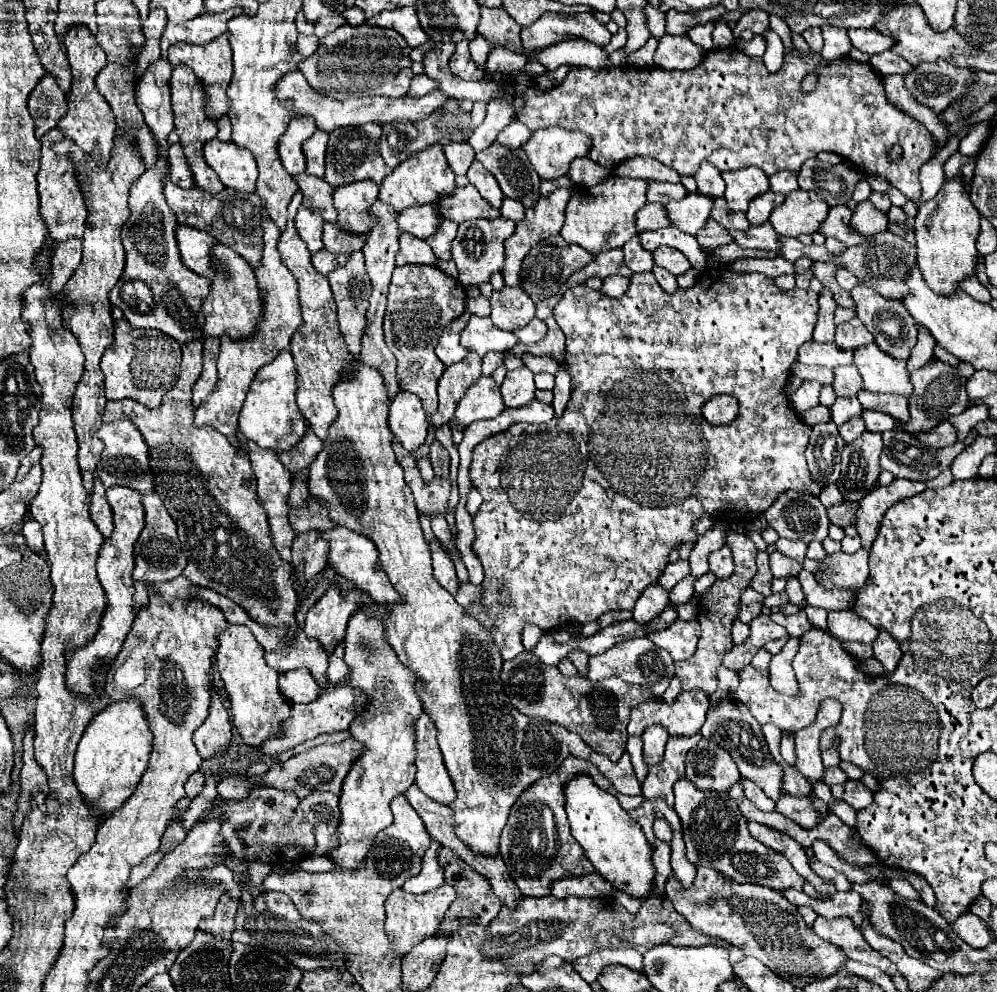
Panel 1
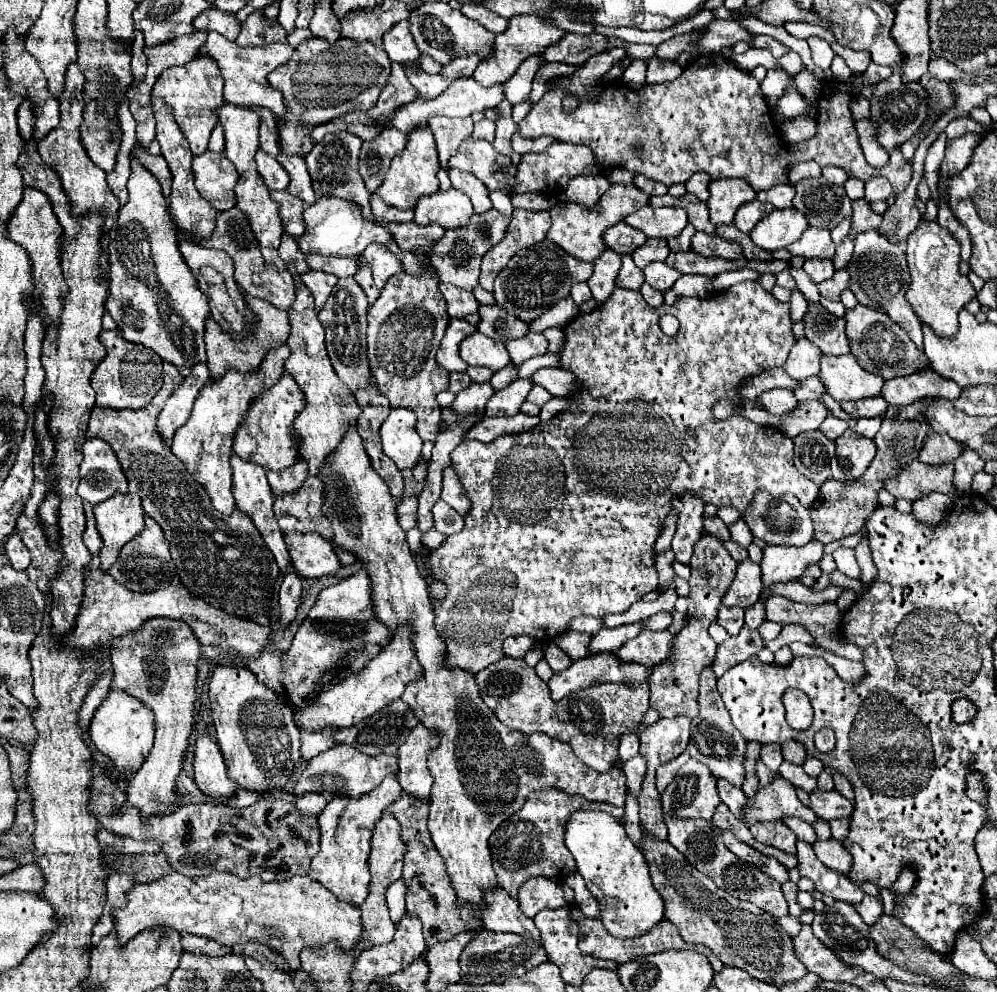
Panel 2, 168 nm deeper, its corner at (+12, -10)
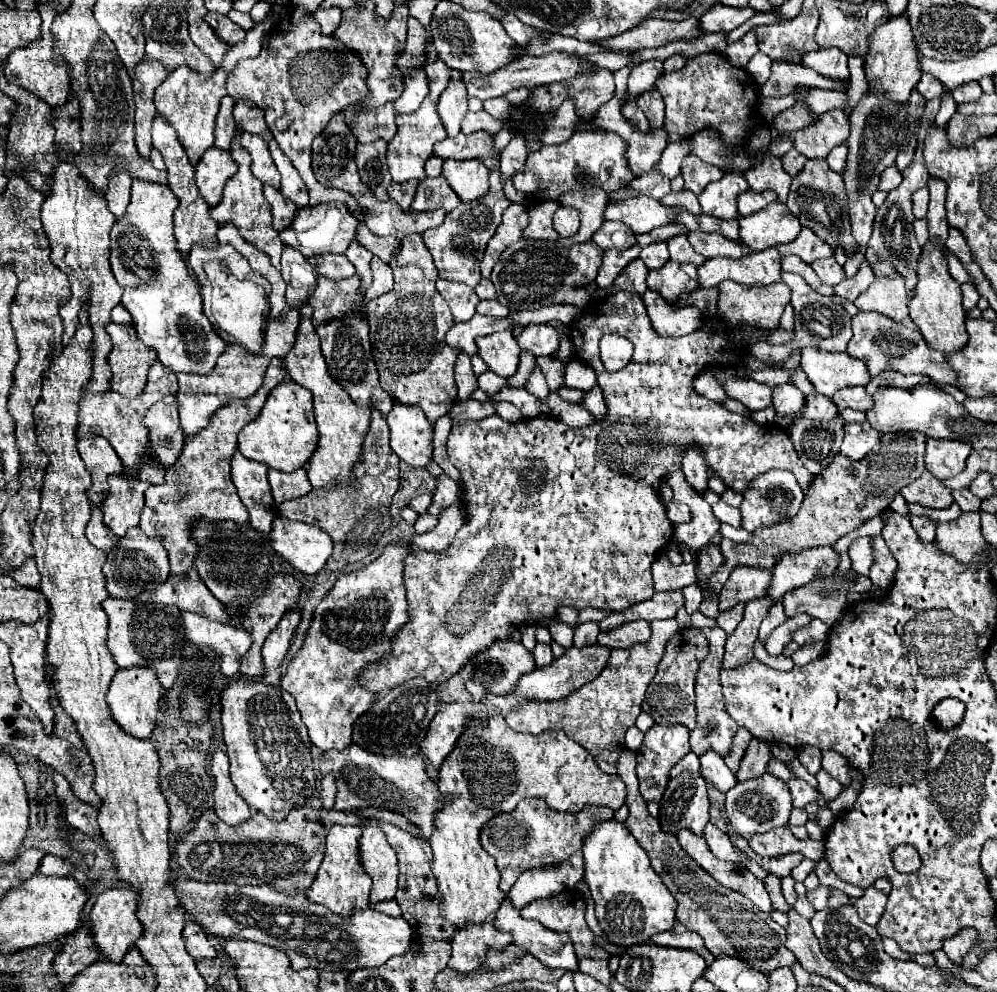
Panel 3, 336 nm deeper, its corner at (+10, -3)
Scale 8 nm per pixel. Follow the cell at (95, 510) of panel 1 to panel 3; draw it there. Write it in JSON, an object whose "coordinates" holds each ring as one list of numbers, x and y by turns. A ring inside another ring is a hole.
{"coordinates":[[92,505,92,519,86,527,86,537,102,551,110,551,118,543,118,537,114,537,114,533,110,533,110,529,104,525,102,509,98,505]]}

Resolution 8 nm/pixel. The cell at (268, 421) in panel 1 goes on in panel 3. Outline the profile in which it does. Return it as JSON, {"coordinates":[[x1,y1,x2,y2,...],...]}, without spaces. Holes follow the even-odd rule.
{"coordinates":[[282,381,266,399,260,415,248,423,238,437,238,449,246,459,260,461,278,471,296,471,304,467,318,447,318,429,314,421,312,393,294,381]]}

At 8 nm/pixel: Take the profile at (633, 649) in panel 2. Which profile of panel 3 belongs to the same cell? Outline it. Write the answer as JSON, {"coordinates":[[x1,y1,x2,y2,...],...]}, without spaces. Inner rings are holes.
{"coordinates":[[638,619,638,621,628,621,606,633,600,633,598,645,604,645,610,649,628,649,628,647,648,641,648,639,650,639,650,623]]}

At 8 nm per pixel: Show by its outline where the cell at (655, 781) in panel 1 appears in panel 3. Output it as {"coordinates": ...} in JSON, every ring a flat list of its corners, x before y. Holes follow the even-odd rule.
{"coordinates":[[688,753,682,761,678,761,678,765,674,765,674,769,672,769,670,773,672,773,672,777,676,777,676,775,680,775,680,773,684,773,684,771,698,773,698,769,700,769,700,761,698,761,698,757,696,757,694,753]]}

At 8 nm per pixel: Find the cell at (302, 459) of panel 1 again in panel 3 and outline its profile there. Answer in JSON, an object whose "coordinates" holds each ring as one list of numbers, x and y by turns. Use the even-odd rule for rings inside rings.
{"coordinates":[[270,469,268,479,270,479,272,497,274,497,276,507,280,507,284,501,304,497,312,491,304,469,296,469,294,473,282,473,282,471]]}

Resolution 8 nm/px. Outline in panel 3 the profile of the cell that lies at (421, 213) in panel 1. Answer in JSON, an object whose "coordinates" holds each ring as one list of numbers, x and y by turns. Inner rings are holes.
{"coordinates":[[328,203,328,205,316,205,316,207,304,207,296,213,290,227,280,231,280,239,284,245,298,249,304,257,322,255,322,253,344,253,346,245,354,241,358,221,350,217,346,205,342,203]]}

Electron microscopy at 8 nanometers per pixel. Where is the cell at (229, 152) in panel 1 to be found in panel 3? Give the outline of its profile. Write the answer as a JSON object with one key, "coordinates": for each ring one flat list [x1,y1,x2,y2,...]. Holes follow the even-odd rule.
{"coordinates":[[210,147,200,163,196,165,196,183,200,189,200,195,206,199,206,203,218,205,222,199,224,183,238,171,236,161,228,151,222,151,218,147]]}

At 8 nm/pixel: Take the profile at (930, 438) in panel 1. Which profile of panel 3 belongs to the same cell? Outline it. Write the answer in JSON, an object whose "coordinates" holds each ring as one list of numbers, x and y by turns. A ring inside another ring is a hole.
{"coordinates":[[928,439,926,441,926,469,940,479,950,479,966,467,972,445,964,441]]}

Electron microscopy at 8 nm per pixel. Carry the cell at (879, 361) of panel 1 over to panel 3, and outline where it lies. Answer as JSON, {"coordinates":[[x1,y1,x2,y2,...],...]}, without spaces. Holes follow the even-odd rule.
{"coordinates":[[802,349,800,367,808,381,822,395,832,397,838,389,866,385,870,375,862,361,848,357,848,353,826,353,822,349]]}

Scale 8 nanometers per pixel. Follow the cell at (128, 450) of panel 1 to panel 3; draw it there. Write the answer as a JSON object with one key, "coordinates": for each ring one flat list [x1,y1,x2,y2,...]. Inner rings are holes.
{"coordinates":[[90,437,78,441,78,453,82,461,86,463,86,469,92,477,92,487,88,491,88,497,94,505,100,505,102,493,108,487,108,475,114,475,122,471,122,461,118,461,112,445,104,437]]}

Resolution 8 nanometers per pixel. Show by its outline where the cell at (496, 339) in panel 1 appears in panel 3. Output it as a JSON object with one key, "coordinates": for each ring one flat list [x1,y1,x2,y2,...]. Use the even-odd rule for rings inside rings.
{"coordinates":[[502,331,486,337,478,337,478,355,488,363,490,371,498,373,500,377,512,377,518,369,520,361,520,347,512,337,512,331]]}

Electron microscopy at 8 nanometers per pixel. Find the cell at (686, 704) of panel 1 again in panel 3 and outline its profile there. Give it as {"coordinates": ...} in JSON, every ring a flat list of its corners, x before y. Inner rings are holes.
{"coordinates":[[652,725,642,741,642,747,636,751,636,759,638,759,638,767,636,767,636,775,638,775,638,783,640,783,640,793,648,803,648,811,652,817,658,817,658,803,662,799,662,793,666,789,666,783,670,779,670,769,686,755,690,753,690,743,688,743,690,731,682,729,682,725,678,727,668,727,668,725]]}

